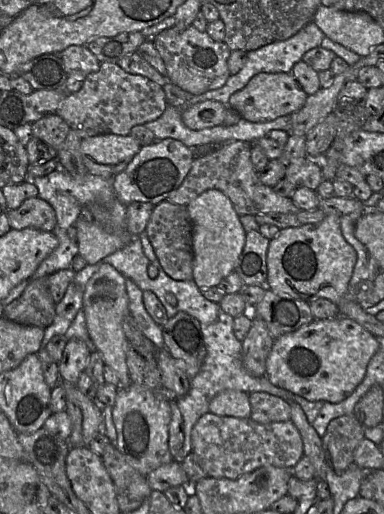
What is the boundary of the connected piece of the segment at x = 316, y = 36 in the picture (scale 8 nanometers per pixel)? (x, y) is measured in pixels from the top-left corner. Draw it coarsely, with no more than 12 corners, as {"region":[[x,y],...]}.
{"region":[[311,21],[286,40],[247,52],[244,67],[207,100],[230,96],[259,73],[291,73],[325,35]]}

